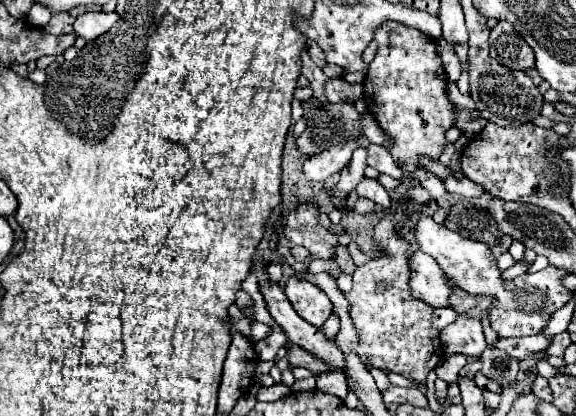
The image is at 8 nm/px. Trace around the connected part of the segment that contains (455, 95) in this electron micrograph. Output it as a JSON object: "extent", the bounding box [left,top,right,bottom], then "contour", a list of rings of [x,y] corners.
{"extent":[446,82,474,108],"contour":[[[448,82],[448,88],[446,88],[446,94],[448,94],[448,100],[454,104],[454,106],[468,106],[468,108],[474,108],[474,102],[470,96],[462,96],[458,86],[454,82]]]}

